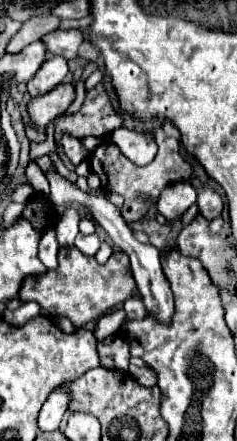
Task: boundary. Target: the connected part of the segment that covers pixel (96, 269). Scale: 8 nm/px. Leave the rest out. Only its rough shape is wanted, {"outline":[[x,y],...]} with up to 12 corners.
{"outline":[[61,247],[57,269],[19,289],[75,327],[123,305],[135,289],[121,251],[105,265]]}

